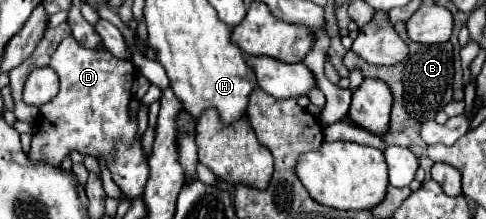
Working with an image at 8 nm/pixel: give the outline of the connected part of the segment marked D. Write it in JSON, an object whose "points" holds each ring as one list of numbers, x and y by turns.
{"points":[[65,37,51,55,49,67,59,75,59,93,39,107,39,133,31,137,31,151,27,157,31,161,49,161,57,167,61,167,71,151,93,155,95,159,101,157,117,187,129,199,139,197,149,179,149,165,139,141,137,117,129,113,129,103,133,99,131,87,137,75,135,65,109,55,107,49,85,49,73,37]]}

